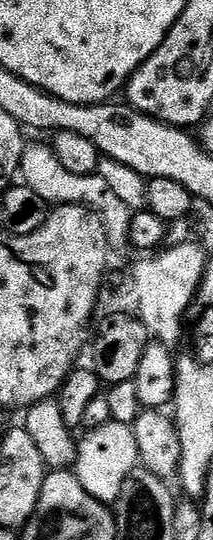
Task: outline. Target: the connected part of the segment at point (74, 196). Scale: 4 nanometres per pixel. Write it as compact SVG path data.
M47 143L32 144L25 147L24 153L20 155L20 171L23 183L38 194L50 206L59 206L61 204L80 204L83 208L89 208L90 211L99 216L102 226L106 230L109 249L125 247L128 244L128 231L130 230L130 218L132 212L114 194L113 188L100 175L93 174L83 176L82 174L70 174L62 162L52 153L51 147Z

